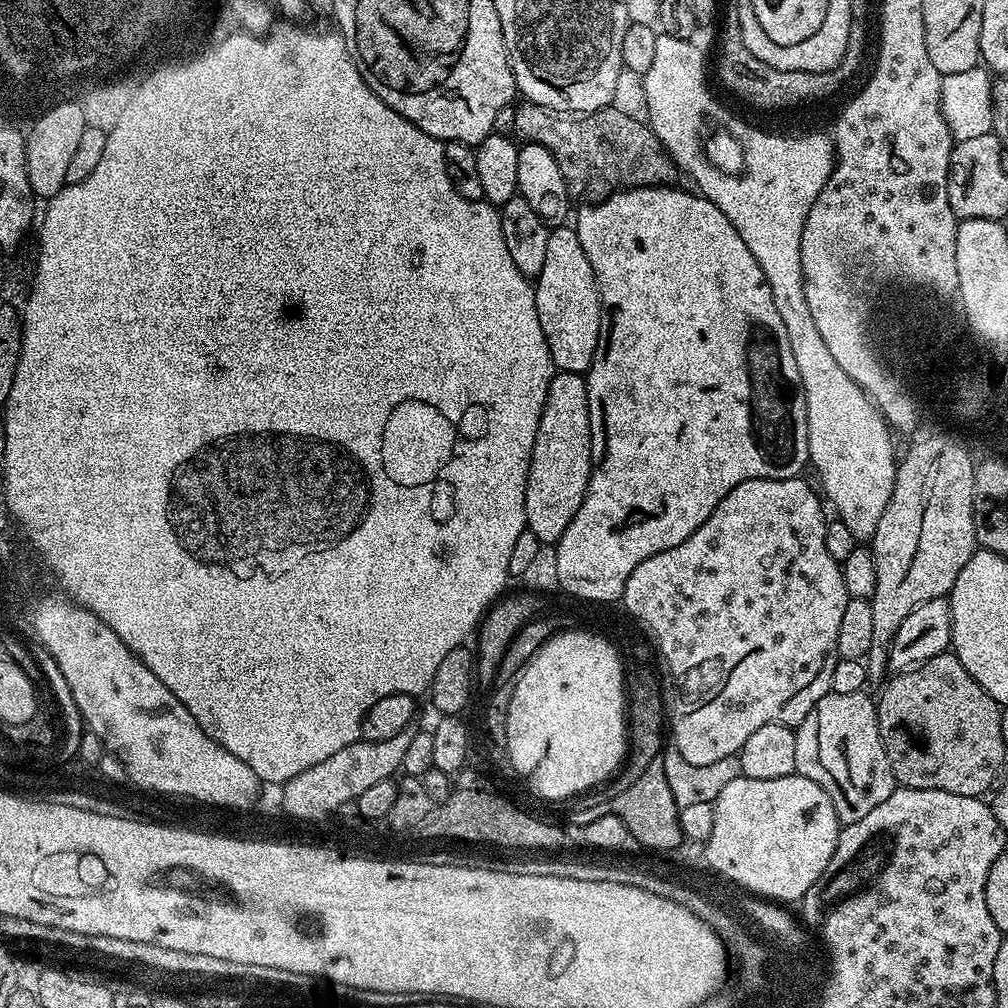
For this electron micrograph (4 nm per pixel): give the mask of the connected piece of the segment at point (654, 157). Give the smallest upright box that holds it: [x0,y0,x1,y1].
[536,107,675,198]

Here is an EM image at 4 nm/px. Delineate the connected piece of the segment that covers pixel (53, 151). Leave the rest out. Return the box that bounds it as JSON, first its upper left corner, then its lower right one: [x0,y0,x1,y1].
[26,99,90,202]

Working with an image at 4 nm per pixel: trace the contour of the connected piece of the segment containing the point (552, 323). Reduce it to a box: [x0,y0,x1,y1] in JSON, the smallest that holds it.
[534,226,602,373]

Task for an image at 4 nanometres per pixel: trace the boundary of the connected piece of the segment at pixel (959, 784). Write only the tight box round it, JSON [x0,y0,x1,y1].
[876,652,1006,797]

